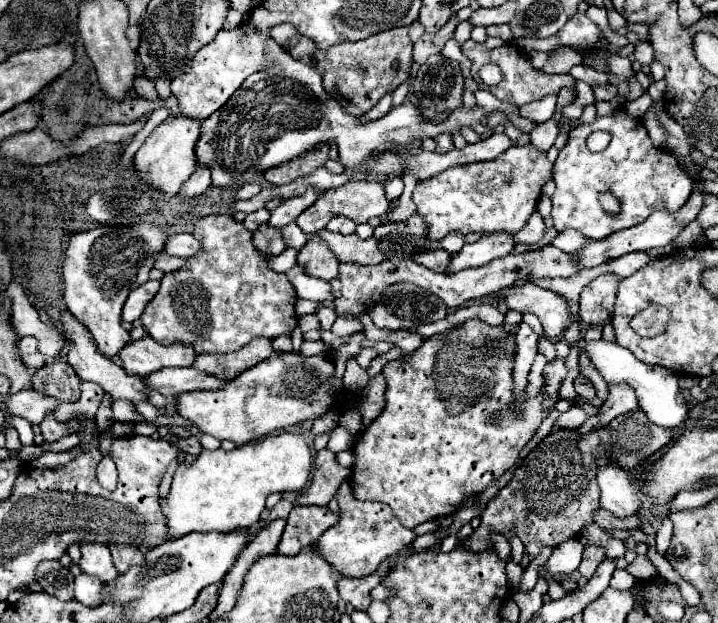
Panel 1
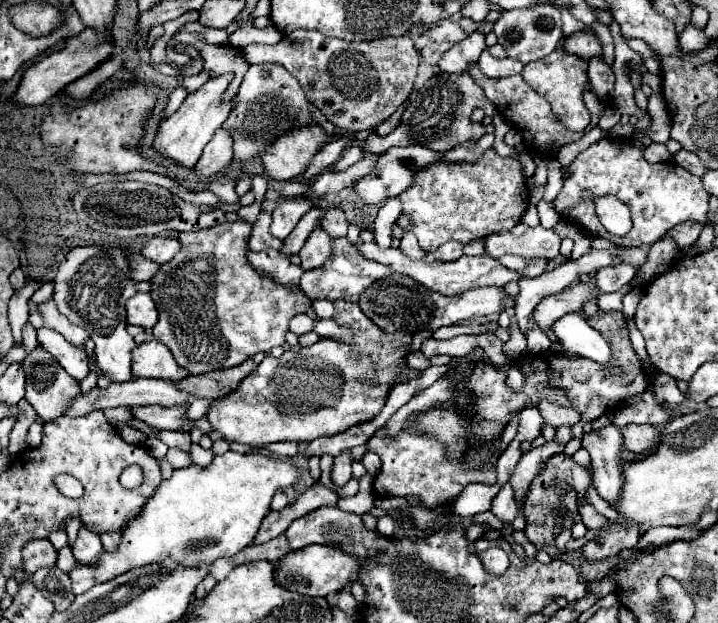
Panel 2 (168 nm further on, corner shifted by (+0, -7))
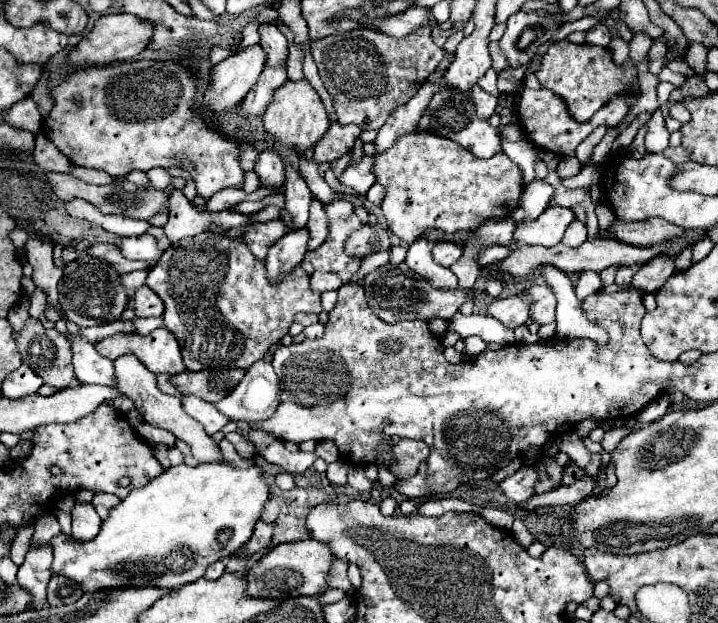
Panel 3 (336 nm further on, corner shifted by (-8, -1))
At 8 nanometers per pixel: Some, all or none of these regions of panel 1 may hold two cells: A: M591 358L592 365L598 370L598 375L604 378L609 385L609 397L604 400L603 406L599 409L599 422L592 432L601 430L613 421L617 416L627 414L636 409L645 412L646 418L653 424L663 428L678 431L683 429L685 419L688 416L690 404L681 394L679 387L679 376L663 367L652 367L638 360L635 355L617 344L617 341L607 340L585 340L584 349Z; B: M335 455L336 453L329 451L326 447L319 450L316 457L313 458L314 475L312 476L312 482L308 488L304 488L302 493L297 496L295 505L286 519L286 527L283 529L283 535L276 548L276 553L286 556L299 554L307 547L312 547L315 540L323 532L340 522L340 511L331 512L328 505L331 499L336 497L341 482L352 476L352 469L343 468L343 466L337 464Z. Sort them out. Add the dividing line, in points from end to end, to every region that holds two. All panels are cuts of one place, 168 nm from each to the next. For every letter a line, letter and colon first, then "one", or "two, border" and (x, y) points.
A: two, border (609, 385), (624, 383), (634, 392), (638, 408)
B: two, border (295, 505), (314, 504), (327, 506)

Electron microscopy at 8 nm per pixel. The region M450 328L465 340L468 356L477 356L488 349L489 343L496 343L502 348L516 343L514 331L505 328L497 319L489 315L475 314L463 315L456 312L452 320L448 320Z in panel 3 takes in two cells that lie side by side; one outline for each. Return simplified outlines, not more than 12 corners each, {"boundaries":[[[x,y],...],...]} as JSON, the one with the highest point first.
{"boundaries":[[[458,311],[448,324],[464,340],[478,336],[502,348],[514,331],[487,314]],[[481,337],[465,339],[468,356],[477,356],[488,349]]]}

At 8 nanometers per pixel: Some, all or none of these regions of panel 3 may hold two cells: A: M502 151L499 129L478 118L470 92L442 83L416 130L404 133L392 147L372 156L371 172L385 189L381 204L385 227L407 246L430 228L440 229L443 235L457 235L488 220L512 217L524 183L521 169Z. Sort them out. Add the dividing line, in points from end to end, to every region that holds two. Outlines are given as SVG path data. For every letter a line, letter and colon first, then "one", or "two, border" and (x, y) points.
A: two, border (415, 130), (446, 136), (480, 158), (488, 158), (496, 152), (501, 152)

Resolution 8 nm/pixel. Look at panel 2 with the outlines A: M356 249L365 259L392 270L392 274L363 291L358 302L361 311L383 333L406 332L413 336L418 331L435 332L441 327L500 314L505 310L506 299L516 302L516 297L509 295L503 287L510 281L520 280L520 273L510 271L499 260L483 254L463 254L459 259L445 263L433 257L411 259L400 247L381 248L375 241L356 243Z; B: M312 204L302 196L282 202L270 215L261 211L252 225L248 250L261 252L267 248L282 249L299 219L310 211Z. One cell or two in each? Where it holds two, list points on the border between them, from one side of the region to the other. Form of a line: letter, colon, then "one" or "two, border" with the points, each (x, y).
A: two, border (392, 272), (398, 271), (433, 291), (448, 295), (459, 294), (479, 286), (502, 287)
B: two, border (272, 215), (269, 231), (283, 241)

